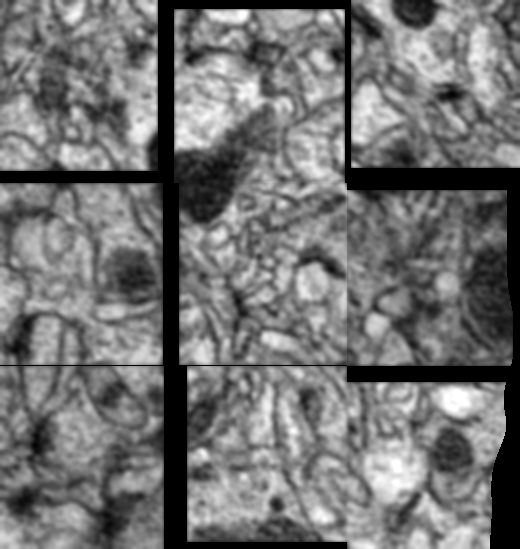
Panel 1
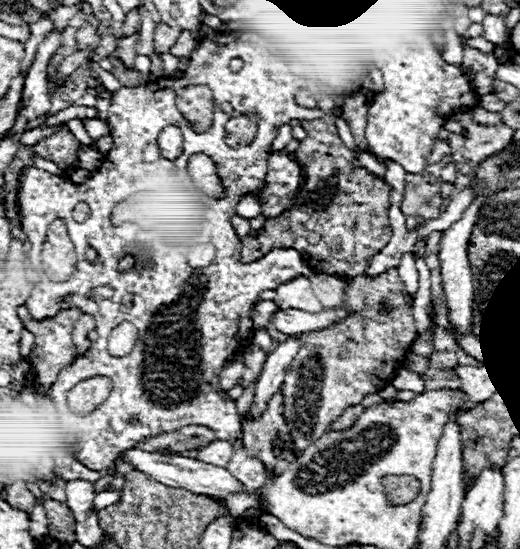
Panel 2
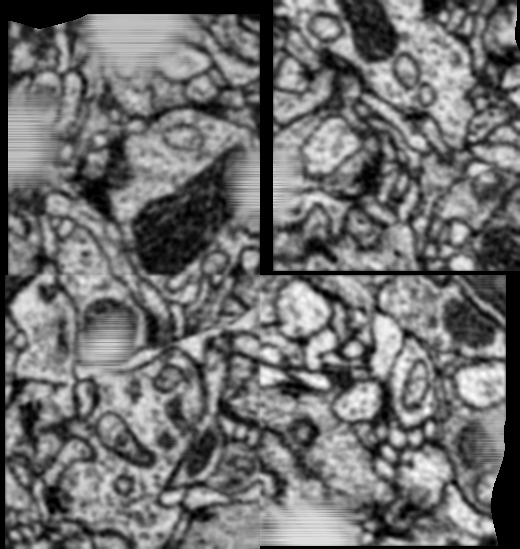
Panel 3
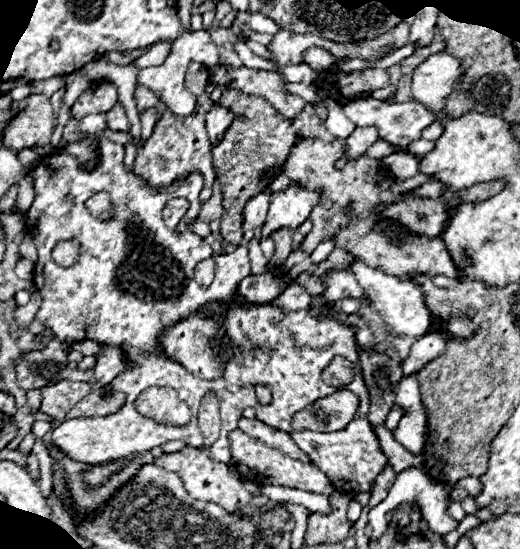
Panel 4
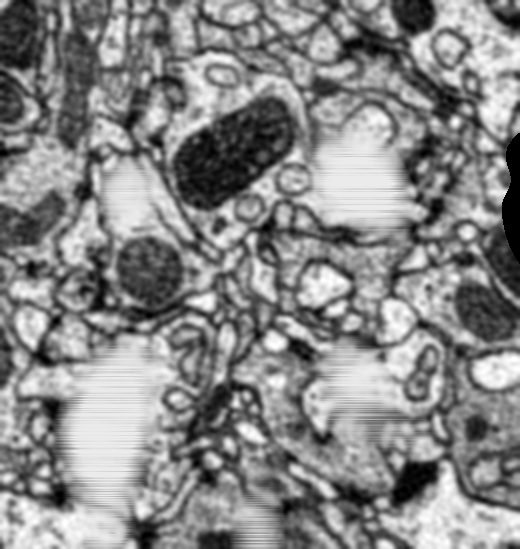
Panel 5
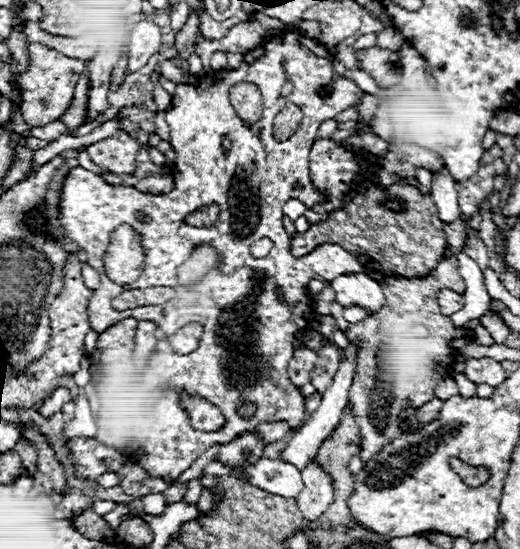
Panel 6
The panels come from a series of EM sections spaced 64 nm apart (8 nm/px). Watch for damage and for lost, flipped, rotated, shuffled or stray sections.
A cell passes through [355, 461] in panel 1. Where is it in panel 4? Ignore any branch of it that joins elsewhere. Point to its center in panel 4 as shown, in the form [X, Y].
[436, 188]

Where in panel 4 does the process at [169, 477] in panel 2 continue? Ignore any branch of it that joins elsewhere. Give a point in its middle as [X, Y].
[432, 345]

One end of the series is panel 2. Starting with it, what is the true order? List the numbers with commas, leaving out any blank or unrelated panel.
2, 6, 4, 1, 3, 5

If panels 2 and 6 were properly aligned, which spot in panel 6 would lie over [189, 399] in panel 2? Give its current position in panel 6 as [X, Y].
[262, 392]

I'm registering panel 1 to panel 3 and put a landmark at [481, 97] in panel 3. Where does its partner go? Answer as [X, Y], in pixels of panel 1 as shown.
[519, 80]

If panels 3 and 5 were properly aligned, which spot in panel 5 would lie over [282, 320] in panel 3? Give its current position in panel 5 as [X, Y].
[299, 290]

